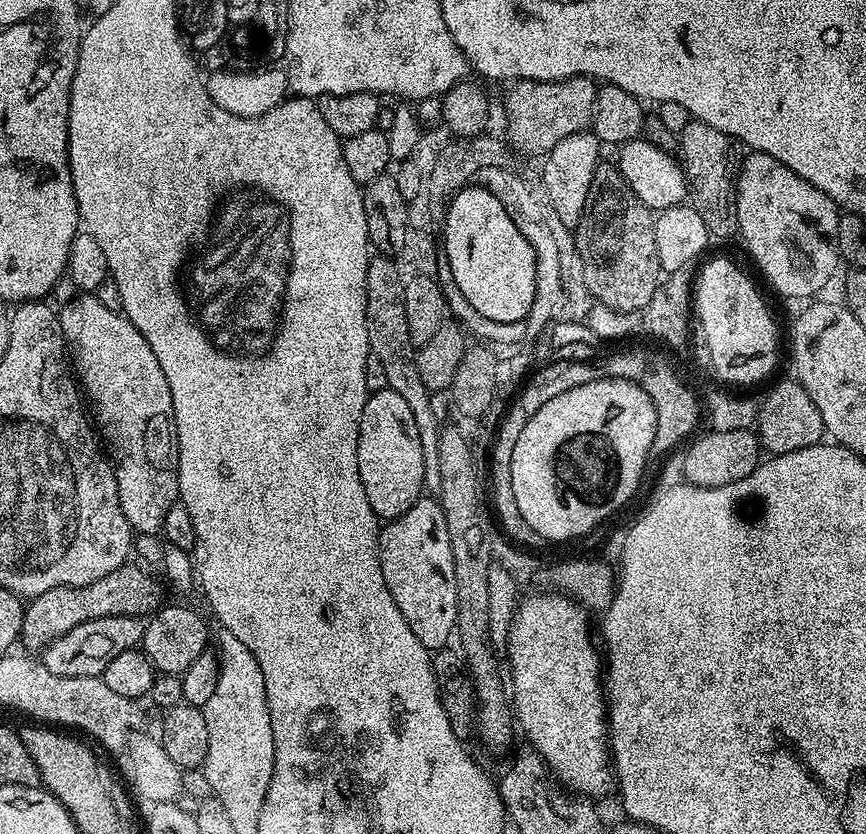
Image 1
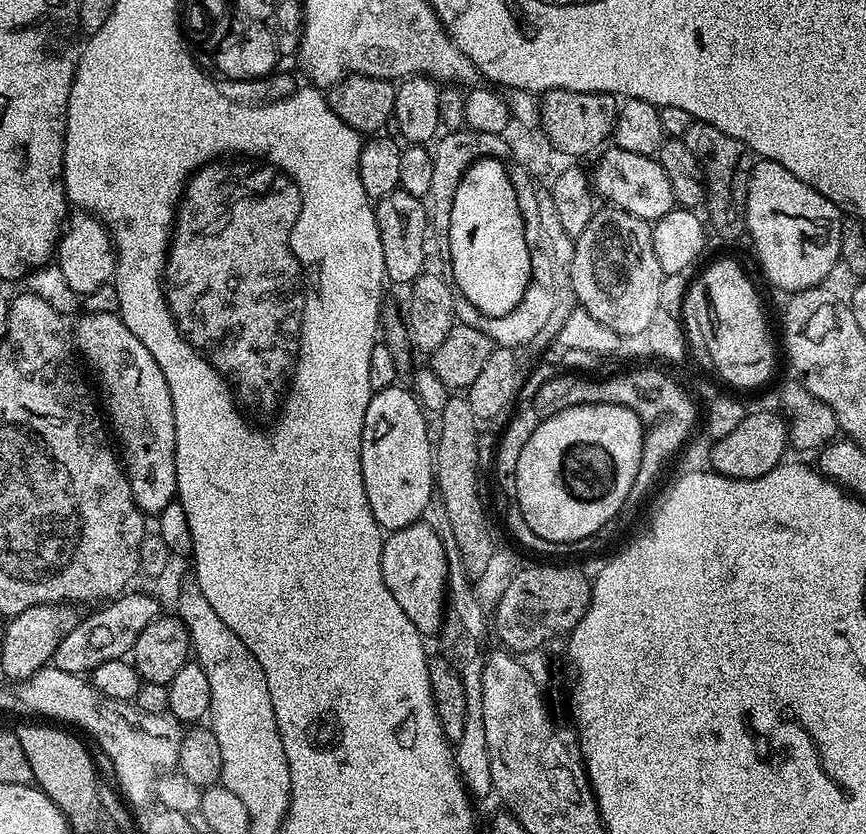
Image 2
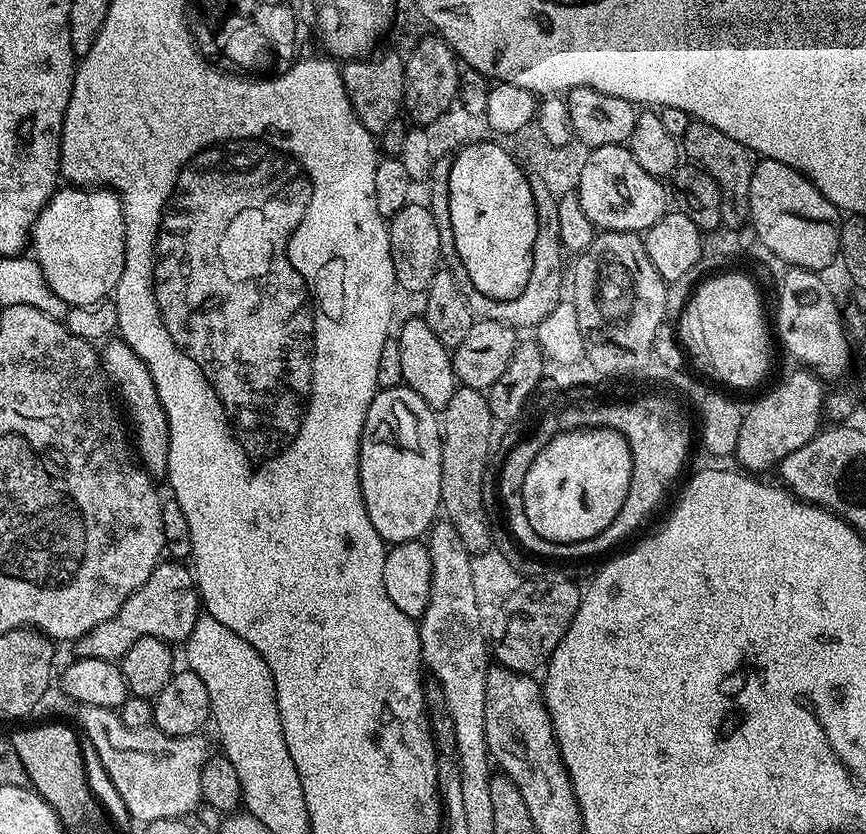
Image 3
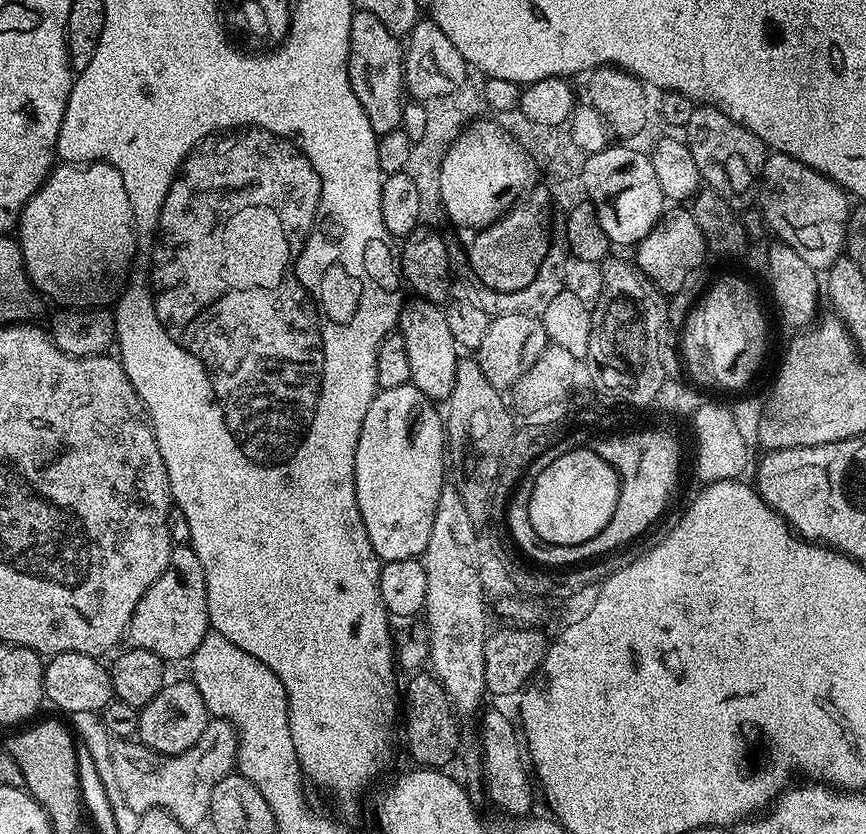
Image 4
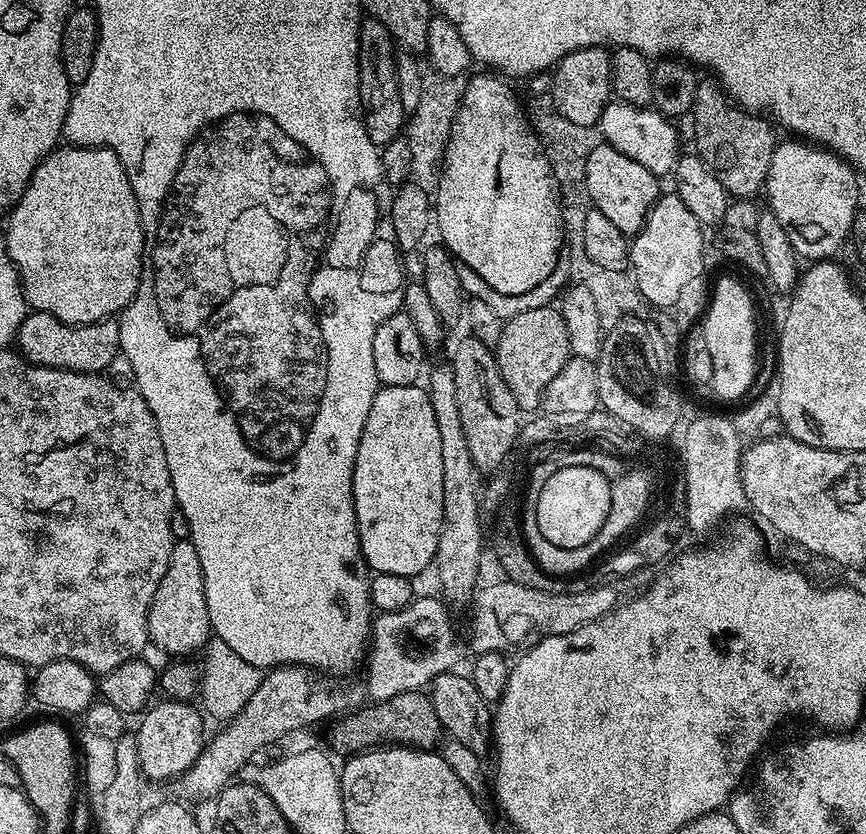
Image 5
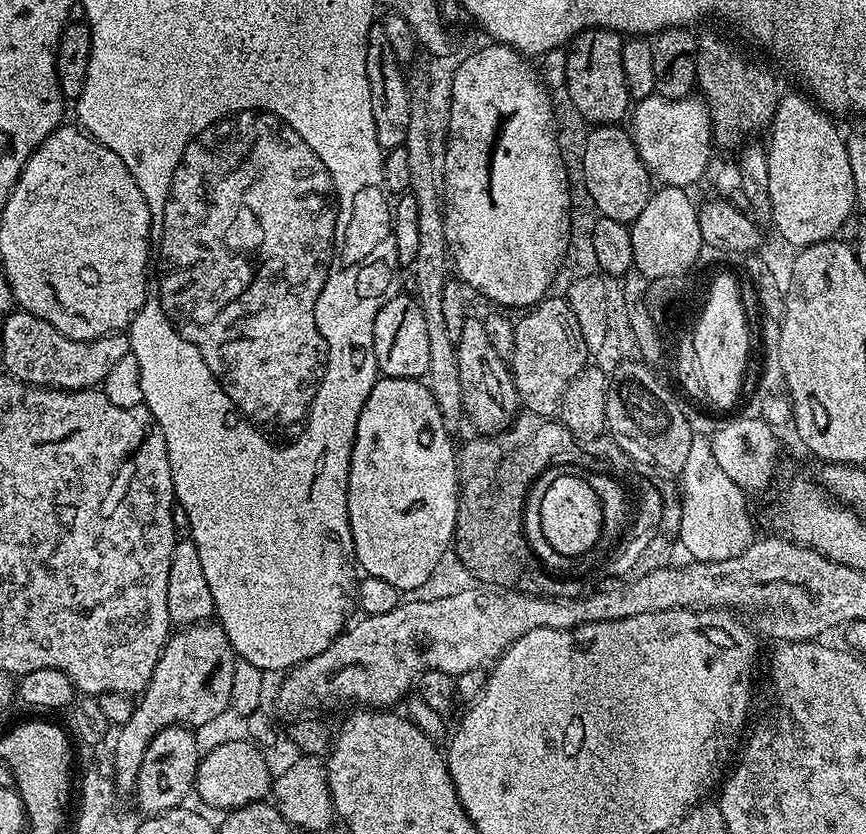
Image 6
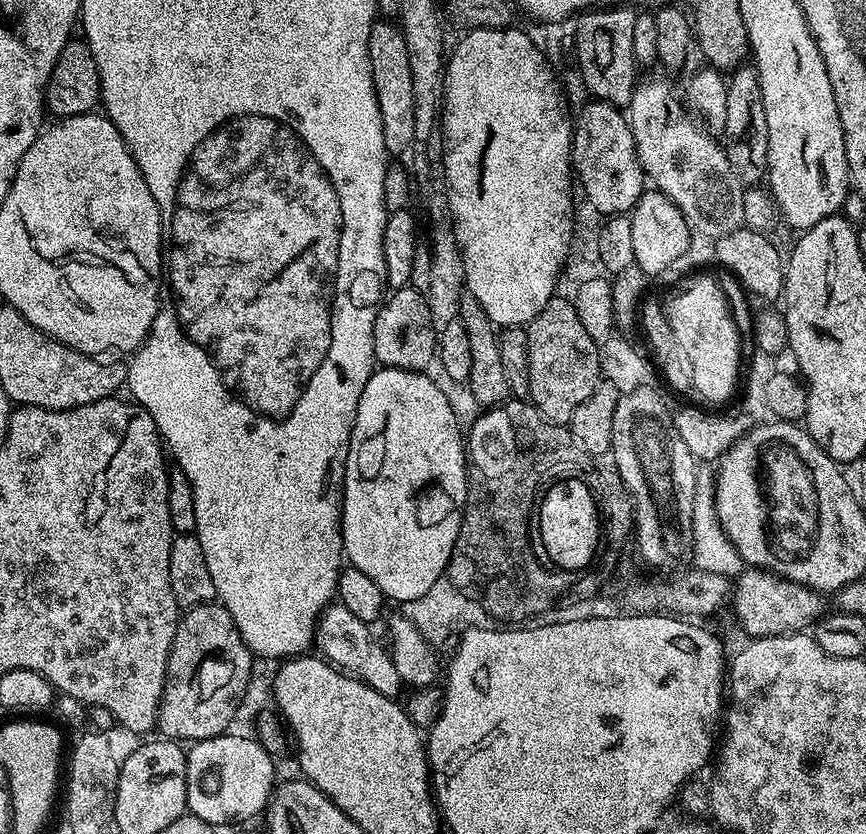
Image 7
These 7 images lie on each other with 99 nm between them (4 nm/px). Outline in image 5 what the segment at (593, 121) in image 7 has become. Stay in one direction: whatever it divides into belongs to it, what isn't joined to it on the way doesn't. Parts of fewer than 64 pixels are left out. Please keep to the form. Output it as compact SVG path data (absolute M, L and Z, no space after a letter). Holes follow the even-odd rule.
M602 144L590 152L590 158L586 158L586 184L584 188L592 201L591 207L596 208L618 230L622 230L624 235L631 238L640 231L646 222L648 211L653 208L656 201L662 195L660 189L661 181L646 166L634 162L634 158L626 158L618 150L614 150L611 144Z

